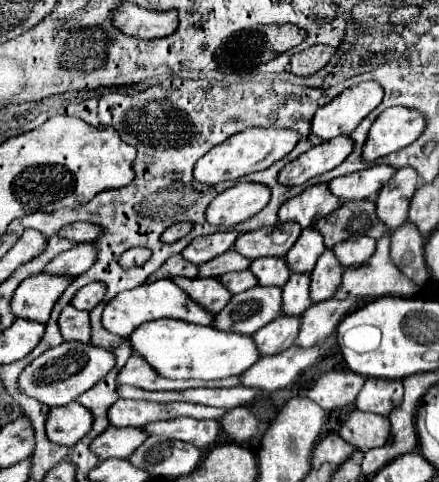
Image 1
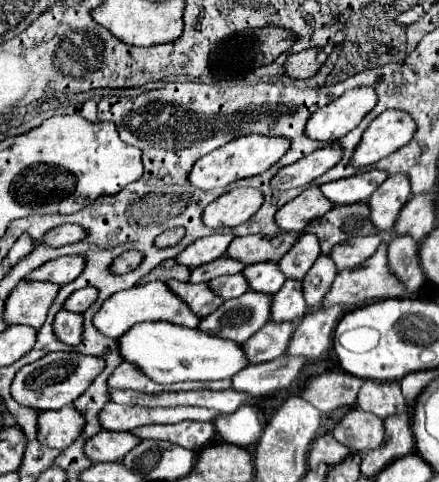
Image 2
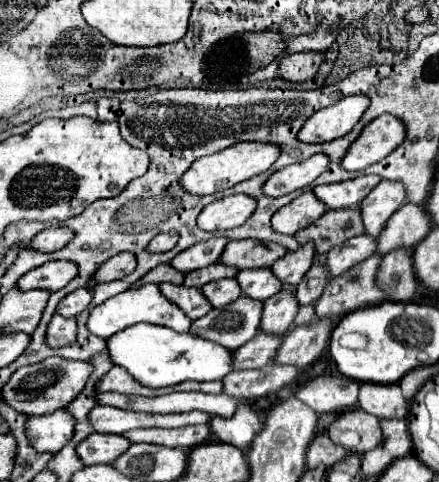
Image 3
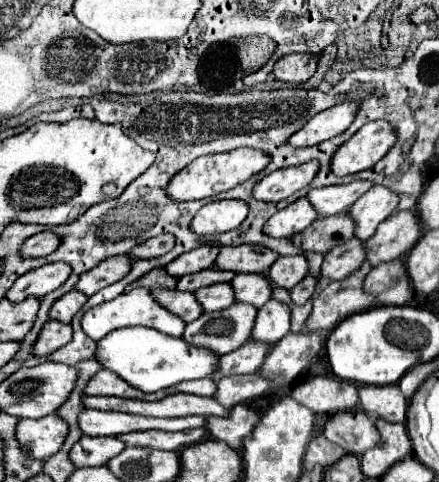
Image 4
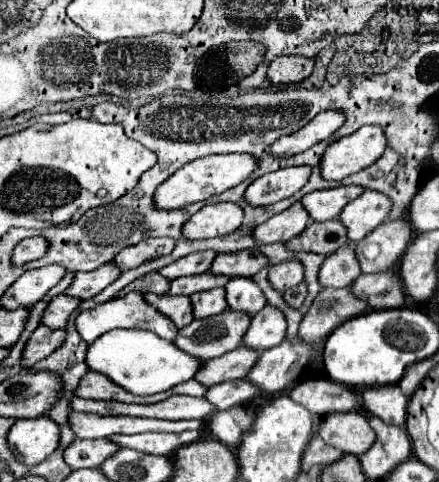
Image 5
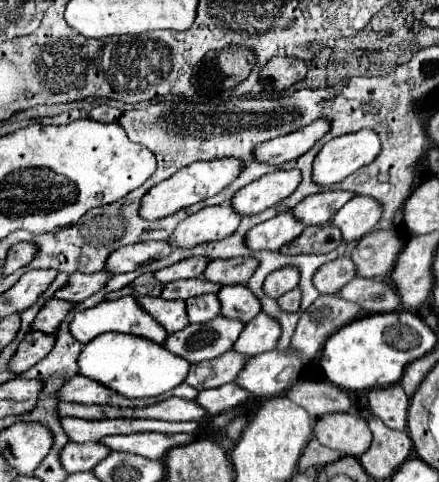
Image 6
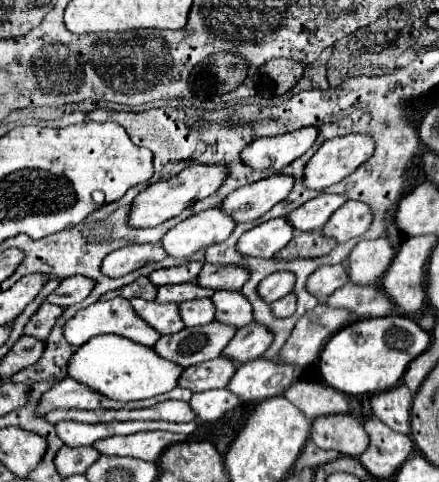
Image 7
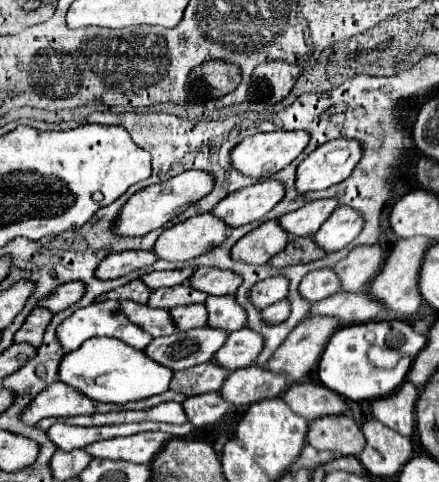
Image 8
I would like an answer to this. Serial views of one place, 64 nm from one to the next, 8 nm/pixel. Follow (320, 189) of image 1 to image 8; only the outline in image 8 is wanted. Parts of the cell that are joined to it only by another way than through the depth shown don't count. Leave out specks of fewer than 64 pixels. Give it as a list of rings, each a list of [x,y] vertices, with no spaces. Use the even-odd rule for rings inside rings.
[[[276,220],[264,222],[252,232],[248,232],[244,238],[240,238],[230,256],[236,262],[246,262],[246,264],[266,264],[272,256],[276,256],[280,250],[284,250],[288,242],[286,232],[278,226]]]

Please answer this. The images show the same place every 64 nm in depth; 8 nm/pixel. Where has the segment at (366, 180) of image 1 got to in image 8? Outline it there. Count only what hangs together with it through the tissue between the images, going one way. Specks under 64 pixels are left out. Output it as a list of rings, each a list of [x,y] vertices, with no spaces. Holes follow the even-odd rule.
[[[336,200],[308,202],[300,210],[280,216],[278,224],[280,228],[284,228],[290,240],[294,240],[296,236],[314,236],[318,228],[324,224],[324,220],[334,212],[336,206],[338,206]]]

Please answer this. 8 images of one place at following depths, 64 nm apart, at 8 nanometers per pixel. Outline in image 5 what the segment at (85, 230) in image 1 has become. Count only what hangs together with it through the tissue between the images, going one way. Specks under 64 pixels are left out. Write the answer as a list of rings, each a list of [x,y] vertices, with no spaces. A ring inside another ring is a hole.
[[[26,238],[22,242],[16,244],[14,252],[12,252],[12,264],[14,266],[24,266],[26,262],[38,260],[46,254],[48,250],[48,242],[44,238]]]

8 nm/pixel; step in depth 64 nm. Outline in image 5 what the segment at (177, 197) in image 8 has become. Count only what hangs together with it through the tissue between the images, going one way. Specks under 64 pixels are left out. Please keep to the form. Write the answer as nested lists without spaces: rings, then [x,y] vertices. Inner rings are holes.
[[[222,154],[222,156],[198,158],[176,170],[176,174],[172,174],[166,182],[162,182],[156,188],[154,206],[158,210],[176,210],[200,200],[208,200],[216,194],[222,194],[228,188],[238,186],[242,180],[246,180],[252,174],[252,170],[256,170],[256,160],[248,154]]]

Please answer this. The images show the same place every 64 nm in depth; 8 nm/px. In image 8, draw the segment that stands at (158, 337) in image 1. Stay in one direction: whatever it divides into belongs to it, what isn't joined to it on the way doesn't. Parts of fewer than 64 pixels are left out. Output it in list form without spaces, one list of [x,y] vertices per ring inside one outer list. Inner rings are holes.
[[[90,338],[78,350],[66,352],[58,368],[58,380],[76,388],[90,400],[126,404],[168,390],[172,370],[150,360],[142,350],[134,350],[116,338]]]

